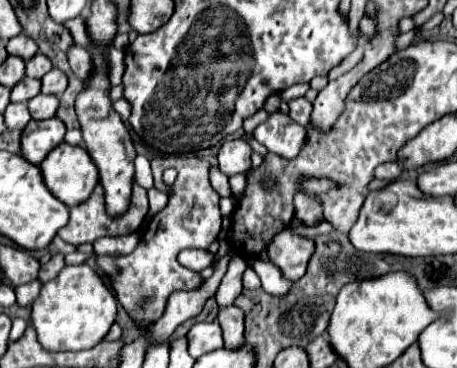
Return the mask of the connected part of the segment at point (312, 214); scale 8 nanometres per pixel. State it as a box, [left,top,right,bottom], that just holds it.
[293,193,323,227]

